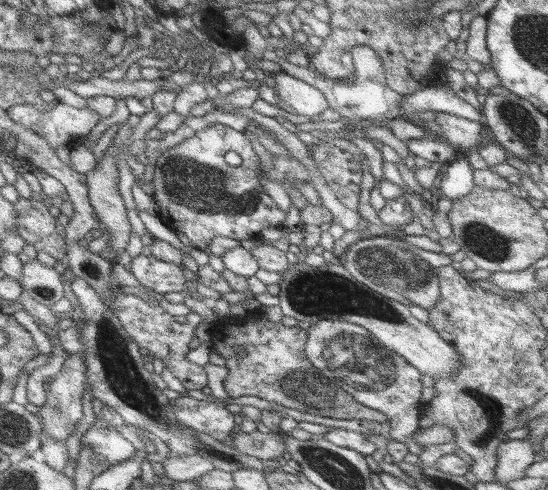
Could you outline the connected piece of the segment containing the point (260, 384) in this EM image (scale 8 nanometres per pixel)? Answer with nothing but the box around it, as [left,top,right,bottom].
[210,311,388,427]

